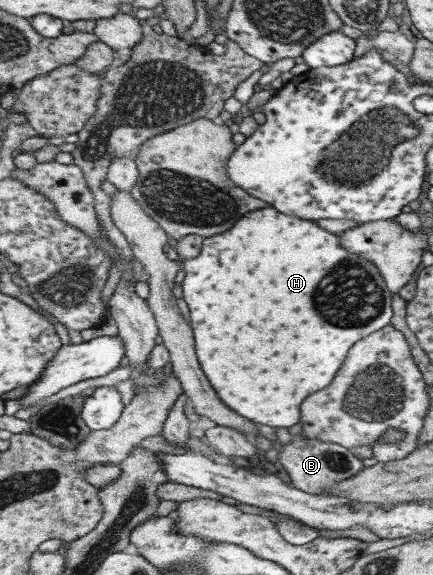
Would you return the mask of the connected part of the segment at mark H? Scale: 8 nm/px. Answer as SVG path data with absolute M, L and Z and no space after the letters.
M270 206L248 213L248 217L244 217L240 223L236 223L236 227L232 227L232 231L206 238L202 253L194 259L183 260L182 267L185 273L182 282L183 296L189 311L192 311L189 313L189 317L192 317L192 327L196 333L196 349L198 349L200 363L202 363L206 375L212 379L212 385L216 387L220 399L224 399L224 403L228 403L228 407L232 407L236 413L252 419L254 423L269 425L273 428L292 427L298 421L298 403L306 395L326 387L330 383L330 379L336 375L350 345L365 335L370 335L373 331L387 326L392 315L390 307L392 294L387 291L384 280L374 267L374 263L340 247L340 239L336 234L323 231L311 221L282 215L276 211L276 208Z

